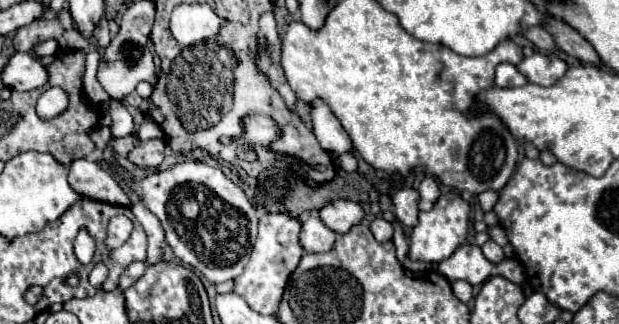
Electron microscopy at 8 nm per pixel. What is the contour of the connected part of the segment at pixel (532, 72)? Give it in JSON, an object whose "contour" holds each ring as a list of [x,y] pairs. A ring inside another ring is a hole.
{"contour":[[[534,53],[532,57],[526,57],[518,63],[518,71],[526,75],[530,83],[550,87],[558,79],[564,77],[568,65],[560,57],[548,57],[544,53]]]}

